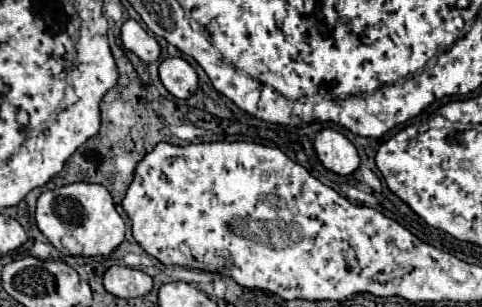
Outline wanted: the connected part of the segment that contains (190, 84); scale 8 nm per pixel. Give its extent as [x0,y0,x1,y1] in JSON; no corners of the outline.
[159,57,197,99]

